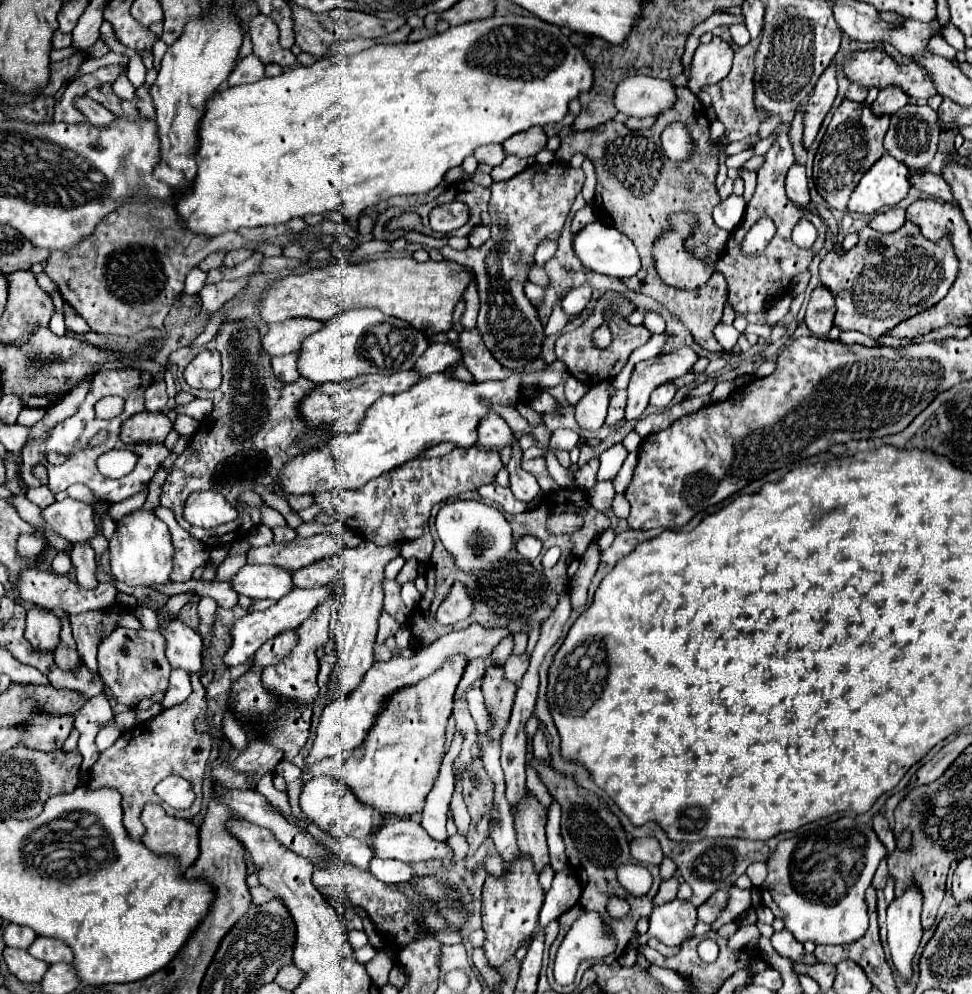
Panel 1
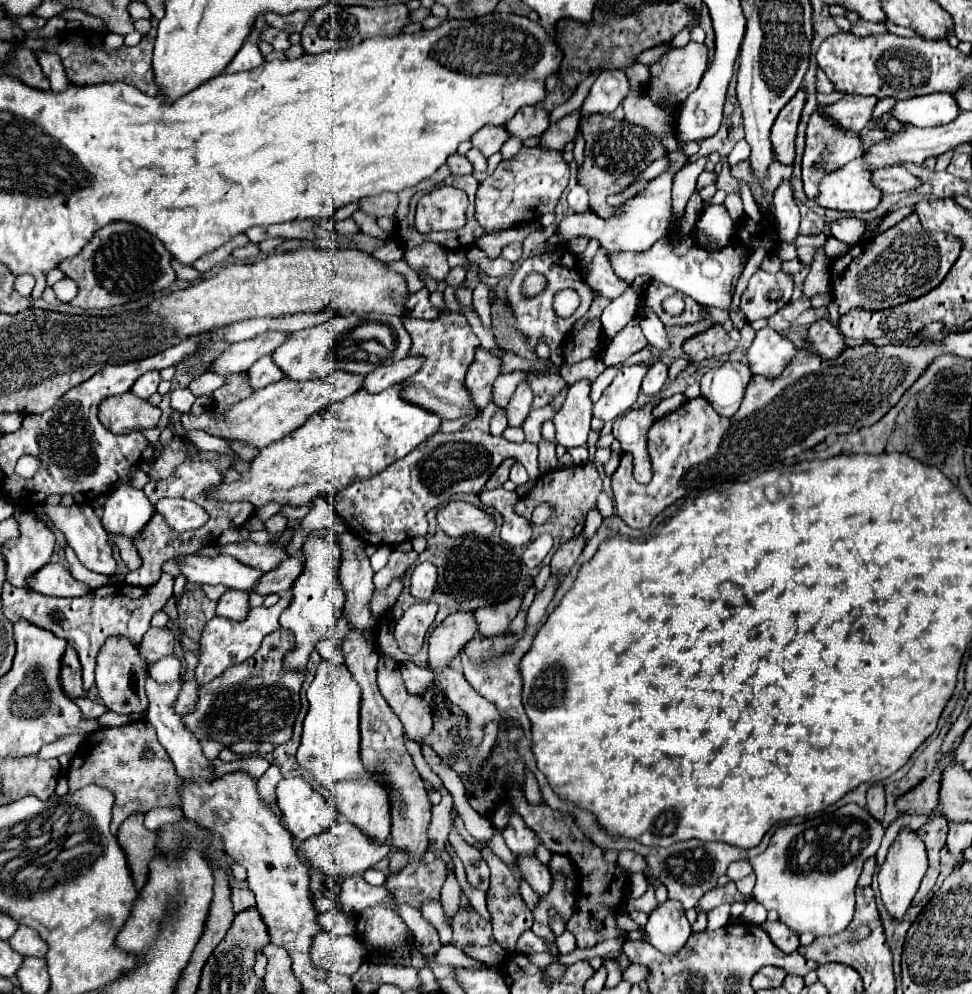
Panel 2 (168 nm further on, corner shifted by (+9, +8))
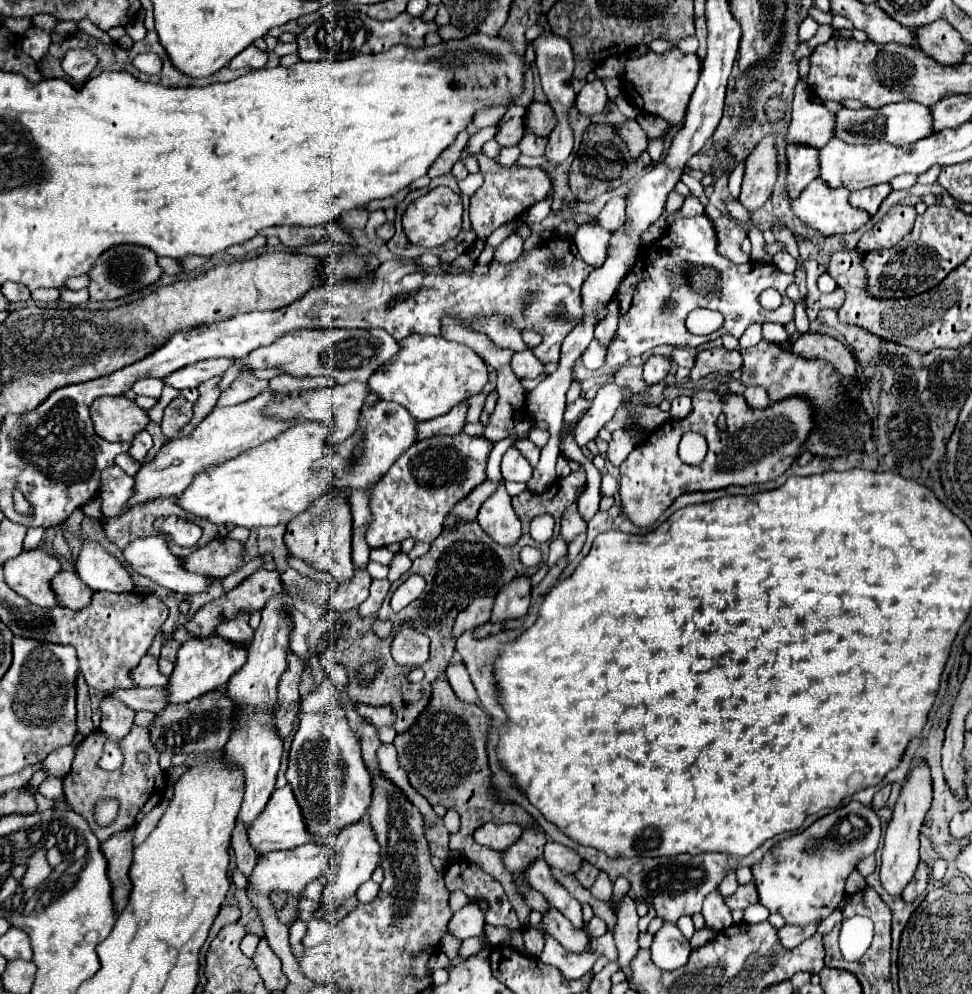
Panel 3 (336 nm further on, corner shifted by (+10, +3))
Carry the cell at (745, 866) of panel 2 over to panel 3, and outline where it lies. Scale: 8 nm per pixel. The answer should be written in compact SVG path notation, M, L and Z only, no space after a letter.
M729 871L729 873L725 875L725 879L721 881L721 885L719 885L719 891L721 891L723 897L729 897L737 887L739 887L737 875L735 875L735 871Z

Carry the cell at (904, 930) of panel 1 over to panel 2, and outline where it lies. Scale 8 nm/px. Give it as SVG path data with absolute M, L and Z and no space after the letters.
M902 826L902 830L898 832L896 840L892 842L892 846L886 854L886 860L878 872L882 902L894 918L902 918L906 914L906 910L910 908L910 902L912 902L912 898L920 886L920 880L926 874L926 866L928 866L928 860L926 860L926 848L924 848L922 840L916 836L914 830Z

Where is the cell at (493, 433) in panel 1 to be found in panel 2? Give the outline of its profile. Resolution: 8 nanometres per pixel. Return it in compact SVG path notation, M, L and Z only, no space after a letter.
M440 290L432 292L430 300L434 306L438 304L438 308L442 310L440 318L436 320L410 318L408 322L404 322L404 328L412 338L412 348L408 356L424 356L424 364L418 370L418 374L402 382L402 396L408 402L414 402L416 406L426 406L426 410L434 410L434 414L438 414L442 420L454 420L478 412L478 408L472 406L470 396L464 388L464 376L470 362L474 362L474 352L480 348L480 340L472 332L466 316L446 306Z

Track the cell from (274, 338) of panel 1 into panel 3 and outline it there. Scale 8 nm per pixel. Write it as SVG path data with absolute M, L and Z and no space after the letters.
M217 357L217 359L207 359L201 363L193 363L191 367L183 367L181 371L175 371L173 375L165 377L163 381L179 391L199 387L201 383L213 379L213 377L223 377L227 369L235 363L231 357Z

